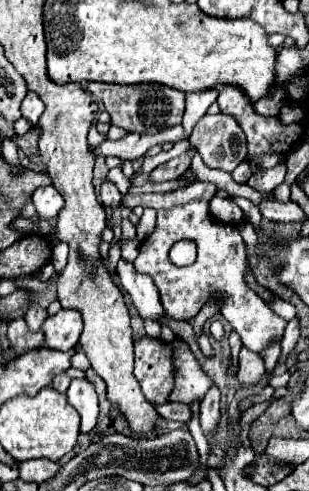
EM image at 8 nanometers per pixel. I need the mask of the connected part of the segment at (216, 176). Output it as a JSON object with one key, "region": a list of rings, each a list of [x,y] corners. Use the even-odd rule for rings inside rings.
{"region":[[[197,152],[191,156],[191,170],[197,174],[197,178],[201,178],[201,180],[205,180],[205,182],[215,184],[217,188],[221,188],[221,190],[229,192],[231,196],[243,196],[243,198],[251,200],[253,204],[259,204],[259,200],[261,200],[263,196],[273,198],[273,194],[261,194],[261,192],[253,190],[249,184],[237,184],[237,182],[231,178],[231,174],[227,174],[227,172],[213,170],[213,168],[205,166],[205,164],[203,164],[203,160],[201,160],[201,156],[199,156]]]}

